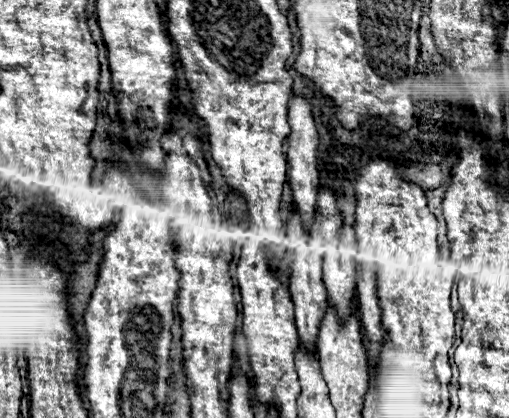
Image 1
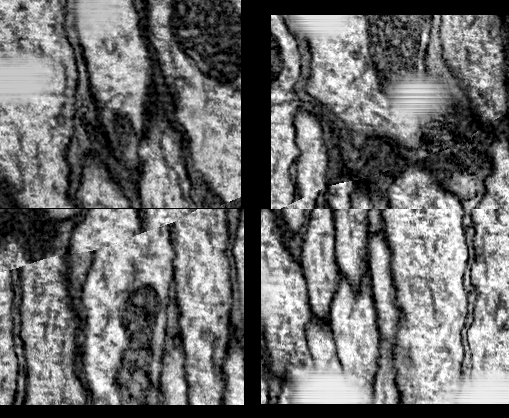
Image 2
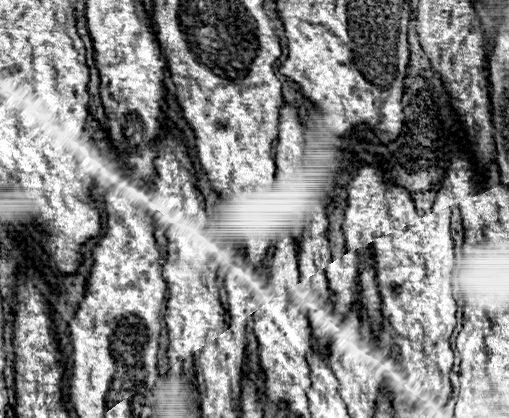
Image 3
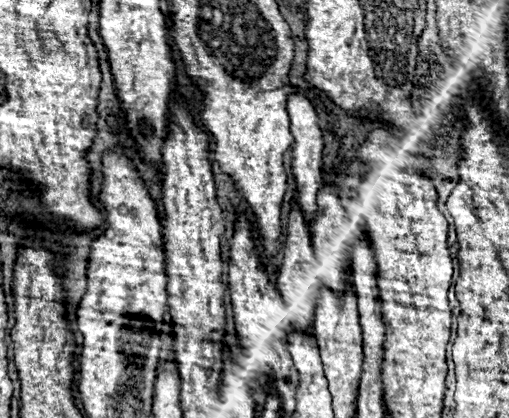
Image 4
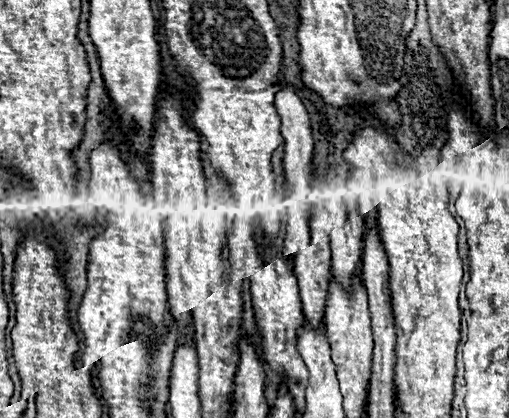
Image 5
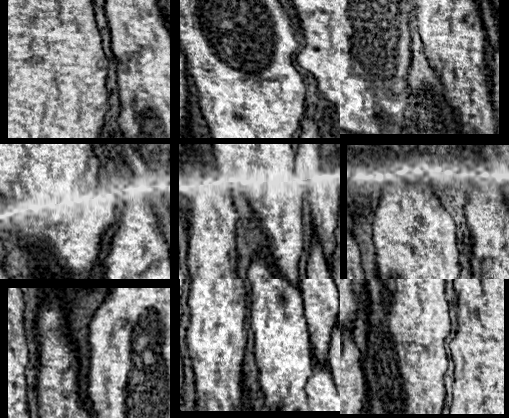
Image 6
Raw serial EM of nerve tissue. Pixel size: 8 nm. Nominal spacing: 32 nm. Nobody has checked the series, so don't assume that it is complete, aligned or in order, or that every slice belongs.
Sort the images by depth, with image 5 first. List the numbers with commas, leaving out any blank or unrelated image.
5, 4, 2, 1, 3, 6

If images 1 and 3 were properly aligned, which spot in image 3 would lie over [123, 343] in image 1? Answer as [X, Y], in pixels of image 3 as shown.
[110, 354]

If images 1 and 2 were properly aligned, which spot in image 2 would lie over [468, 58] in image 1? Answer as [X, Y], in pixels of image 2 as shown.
[476, 79]

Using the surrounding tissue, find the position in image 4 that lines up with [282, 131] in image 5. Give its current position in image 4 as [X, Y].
[292, 132]

